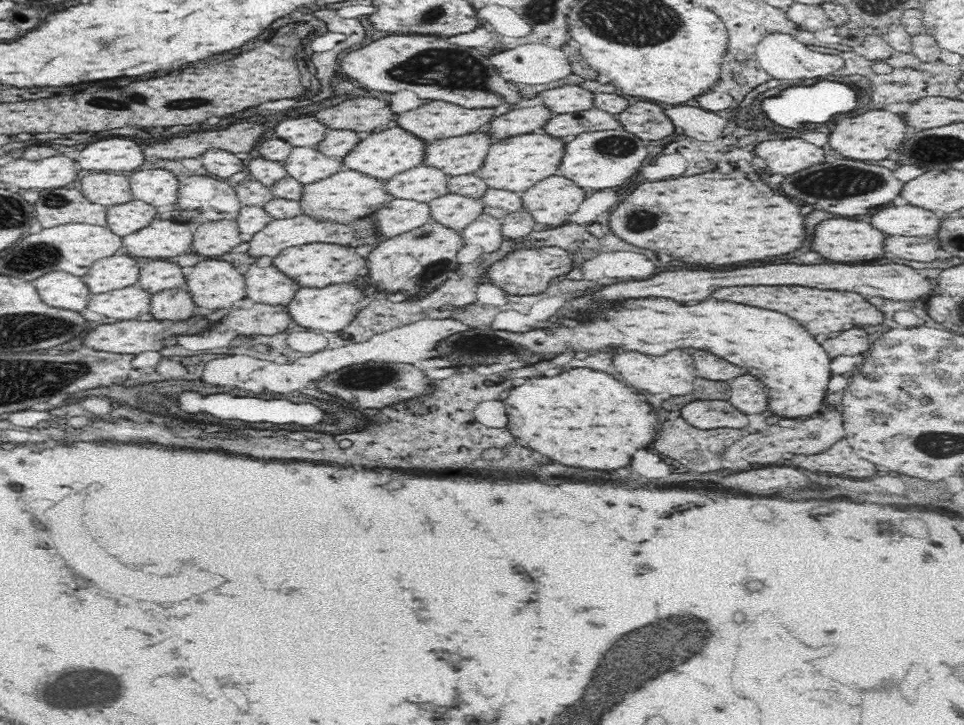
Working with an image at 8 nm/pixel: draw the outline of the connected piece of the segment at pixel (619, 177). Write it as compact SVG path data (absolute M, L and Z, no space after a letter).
M623 125L614 130L583 132L568 140L566 152L557 174L570 177L582 188L595 190L617 188L642 169L642 162L655 148L649 142L650 140L636 136Z

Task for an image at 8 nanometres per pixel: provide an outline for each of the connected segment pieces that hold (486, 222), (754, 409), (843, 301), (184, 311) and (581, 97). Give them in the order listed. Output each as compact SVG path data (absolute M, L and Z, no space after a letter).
M485 211L462 231L465 244L478 244L486 252L498 250L506 239L502 219Z
M738 376L730 382L730 386L730 402L744 414L760 414L772 409L768 408L768 388L756 376Z
M732 286L732 288L722 288L714 294L716 298L720 300L732 300L732 302L744 302L744 304L754 304L754 306L760 306L760 308L770 308L770 310L778 310L778 312L784 312L788 316L792 316L794 320L798 320L812 336L816 334L826 334L828 336L837 335L839 332L845 329L851 329L858 327L858 324L864 324L864 326L878 326L878 324L884 324L886 318L884 318L884 312L880 311L876 306L870 302L866 302L862 296L858 294L852 294L852 292L838 292L838 290L818 290L818 288L804 288L804 286Z
M186 286L156 292L151 300L152 313L158 319L186 319L198 305Z
M576 84L545 90L540 96L544 104L558 115L582 112L595 107L595 92Z

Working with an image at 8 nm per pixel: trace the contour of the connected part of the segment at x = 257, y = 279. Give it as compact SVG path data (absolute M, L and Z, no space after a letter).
M254 262L244 267L244 273L247 296L257 303L289 305L294 300L296 293L302 288L299 282L282 272L273 262L270 266L260 266L258 262Z

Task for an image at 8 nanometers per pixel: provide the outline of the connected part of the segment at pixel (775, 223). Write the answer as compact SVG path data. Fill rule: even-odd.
M694 174L670 180L647 181L640 184L631 194L616 206L609 215L610 230L616 237L638 248L648 248L656 254L664 252L668 256L678 256L688 264L714 264L728 266L738 262L764 260L770 256L780 256L796 250L804 242L804 218L798 214L798 206L786 196L780 196L768 188L758 174Z

